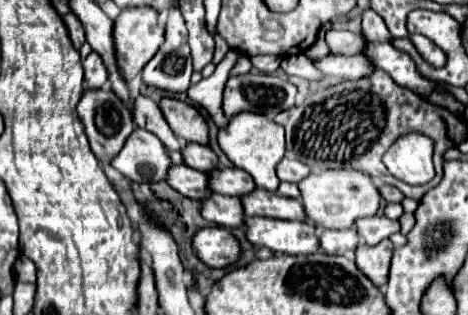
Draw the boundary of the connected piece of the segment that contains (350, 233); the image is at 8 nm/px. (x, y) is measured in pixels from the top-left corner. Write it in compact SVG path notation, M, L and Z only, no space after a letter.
M344 229L344 231L322 231L320 233L320 249L326 255L344 255L350 257L358 245L358 233L354 229Z

